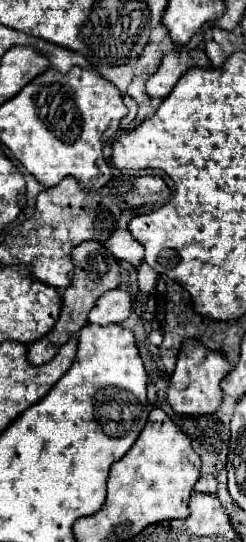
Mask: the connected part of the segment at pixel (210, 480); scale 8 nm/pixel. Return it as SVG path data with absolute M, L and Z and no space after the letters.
M201 475L199 481L195 483L195 493L207 493L207 495L213 495L217 489L217 481L213 475Z

